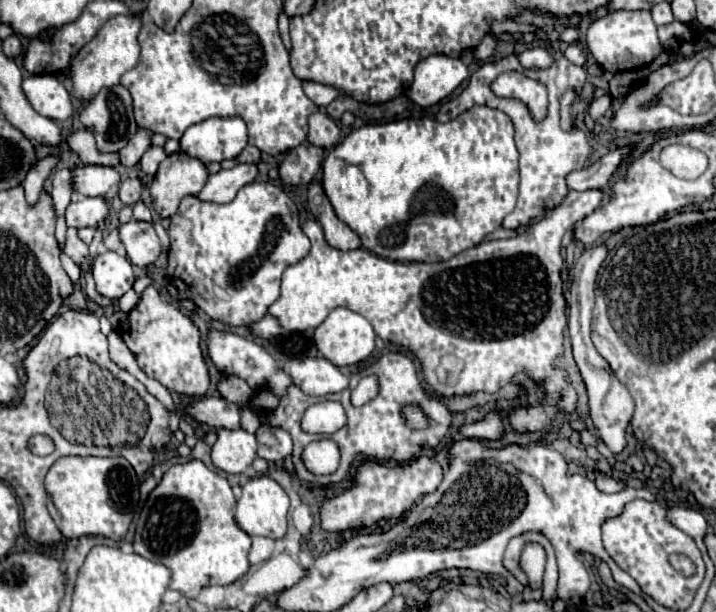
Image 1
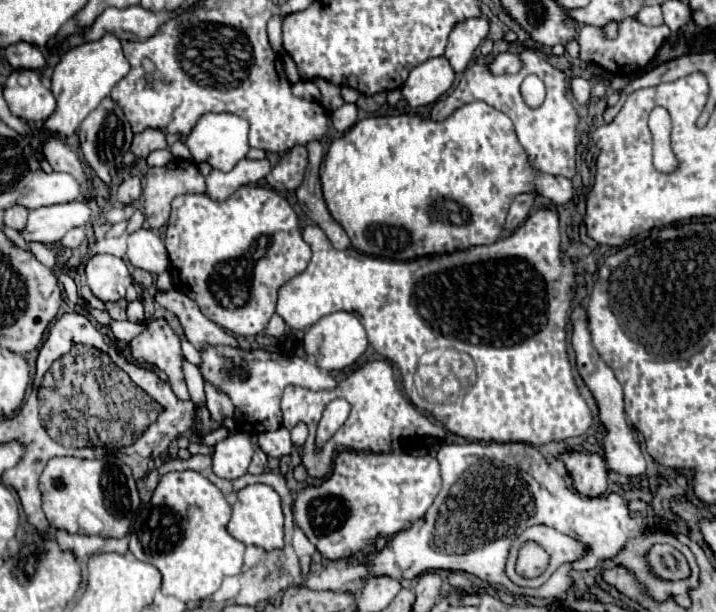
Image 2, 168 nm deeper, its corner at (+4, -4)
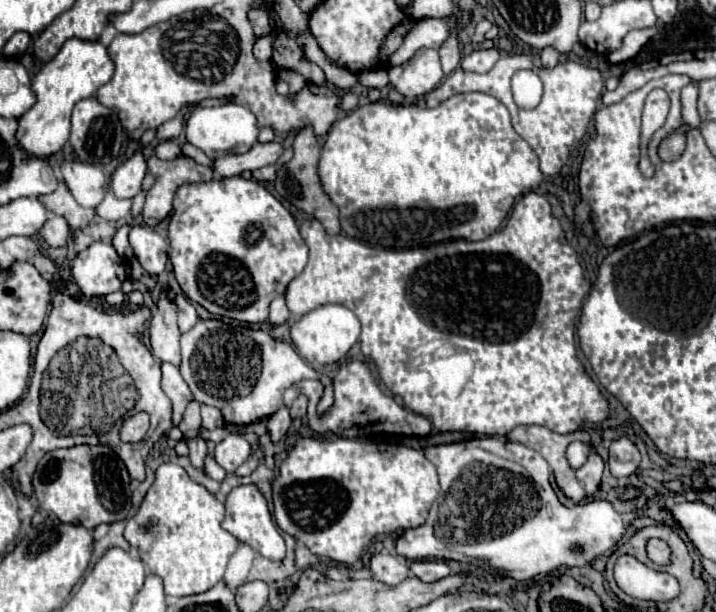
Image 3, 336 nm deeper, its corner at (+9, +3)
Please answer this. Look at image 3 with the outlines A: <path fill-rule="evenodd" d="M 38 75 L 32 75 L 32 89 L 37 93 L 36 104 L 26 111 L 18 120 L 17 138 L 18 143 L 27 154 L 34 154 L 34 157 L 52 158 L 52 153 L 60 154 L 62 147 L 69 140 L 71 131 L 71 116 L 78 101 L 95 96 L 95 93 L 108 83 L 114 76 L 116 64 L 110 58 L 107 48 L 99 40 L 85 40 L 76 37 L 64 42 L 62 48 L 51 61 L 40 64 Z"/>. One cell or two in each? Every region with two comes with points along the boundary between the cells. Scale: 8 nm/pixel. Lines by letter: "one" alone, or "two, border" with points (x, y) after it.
A: one

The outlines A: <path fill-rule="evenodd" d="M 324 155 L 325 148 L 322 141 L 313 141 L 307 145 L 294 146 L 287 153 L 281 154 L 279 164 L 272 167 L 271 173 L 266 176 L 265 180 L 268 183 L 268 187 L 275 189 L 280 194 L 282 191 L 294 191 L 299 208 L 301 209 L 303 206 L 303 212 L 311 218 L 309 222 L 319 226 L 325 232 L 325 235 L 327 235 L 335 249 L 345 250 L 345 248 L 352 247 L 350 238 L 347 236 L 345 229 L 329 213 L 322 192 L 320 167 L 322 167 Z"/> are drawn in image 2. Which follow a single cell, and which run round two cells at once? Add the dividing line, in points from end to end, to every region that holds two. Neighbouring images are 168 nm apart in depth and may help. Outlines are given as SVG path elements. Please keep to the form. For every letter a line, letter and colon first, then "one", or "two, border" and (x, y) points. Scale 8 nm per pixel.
A: two, border (306, 145), (306, 168), (296, 191)

